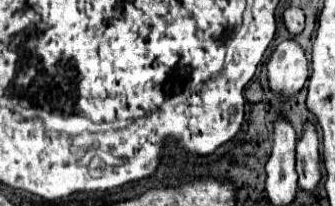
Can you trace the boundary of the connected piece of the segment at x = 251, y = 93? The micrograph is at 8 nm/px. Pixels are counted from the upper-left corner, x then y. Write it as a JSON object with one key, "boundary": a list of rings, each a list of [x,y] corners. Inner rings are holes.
{"boundary":[[[254,81],[253,84],[247,88],[245,92],[245,99],[250,103],[255,104],[261,101],[263,92],[264,90],[259,81]]]}

